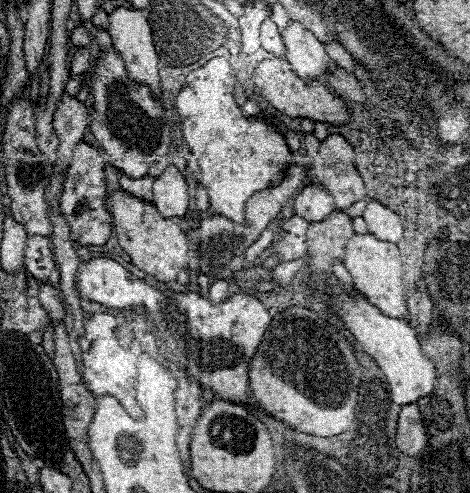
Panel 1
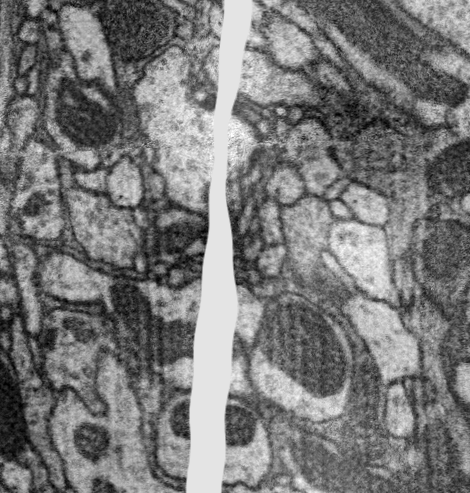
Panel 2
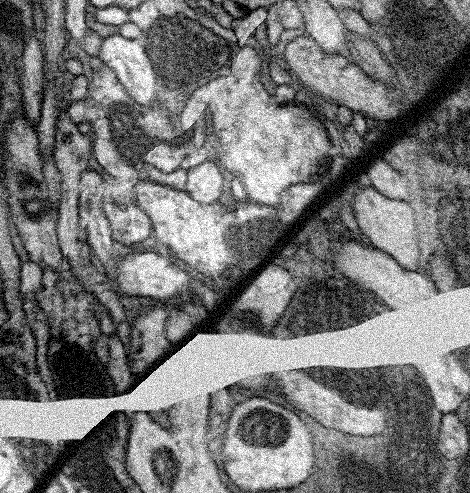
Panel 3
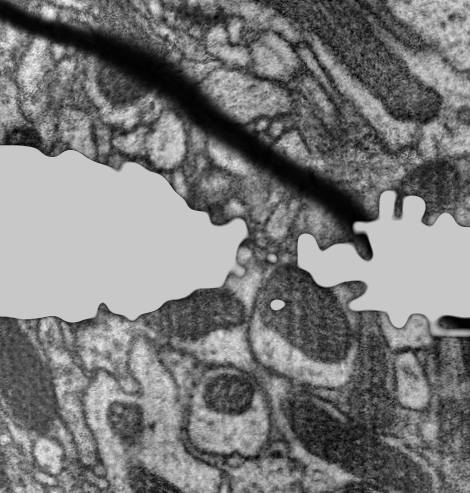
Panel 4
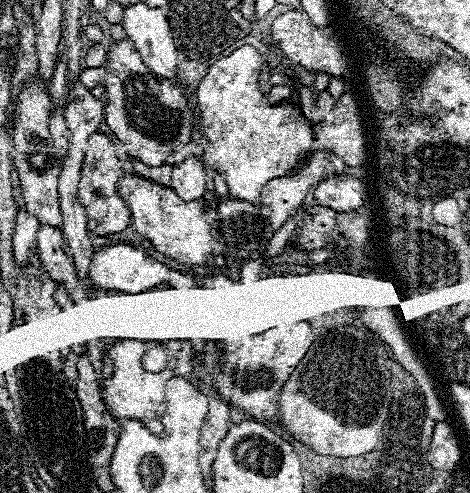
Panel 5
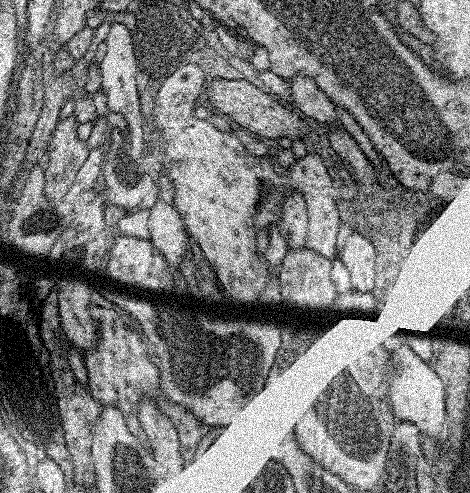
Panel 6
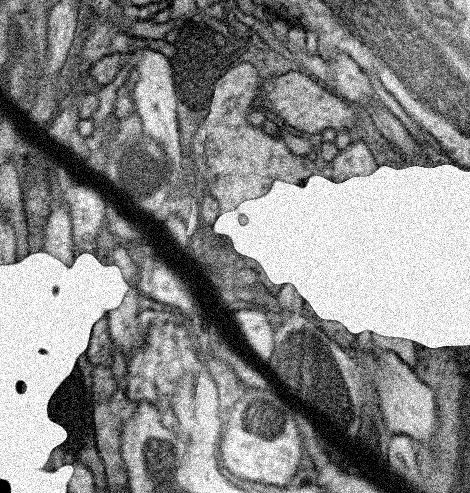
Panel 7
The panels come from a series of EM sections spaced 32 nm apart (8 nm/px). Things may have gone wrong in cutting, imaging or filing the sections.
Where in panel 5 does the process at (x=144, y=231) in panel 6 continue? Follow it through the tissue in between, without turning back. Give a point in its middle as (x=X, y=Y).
(x=161, y=175)

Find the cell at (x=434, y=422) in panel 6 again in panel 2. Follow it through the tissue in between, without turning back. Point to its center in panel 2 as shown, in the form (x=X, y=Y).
(x=398, y=354)

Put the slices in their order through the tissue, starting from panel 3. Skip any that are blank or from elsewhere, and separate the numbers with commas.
3, 5, 1, 2, 4, 7, 6

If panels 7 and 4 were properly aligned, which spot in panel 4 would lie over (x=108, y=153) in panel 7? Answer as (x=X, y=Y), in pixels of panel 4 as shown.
(x=86, y=69)

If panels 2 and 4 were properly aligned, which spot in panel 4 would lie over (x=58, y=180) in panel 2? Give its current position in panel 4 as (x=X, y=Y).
(x=93, y=146)

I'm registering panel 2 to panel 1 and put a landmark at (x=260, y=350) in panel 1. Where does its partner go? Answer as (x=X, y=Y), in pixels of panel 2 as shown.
(x=256, y=340)

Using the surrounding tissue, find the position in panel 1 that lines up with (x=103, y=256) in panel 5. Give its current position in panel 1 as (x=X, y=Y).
(x=86, y=266)

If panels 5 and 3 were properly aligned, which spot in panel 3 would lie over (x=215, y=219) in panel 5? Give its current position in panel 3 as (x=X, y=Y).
(x=233, y=225)

